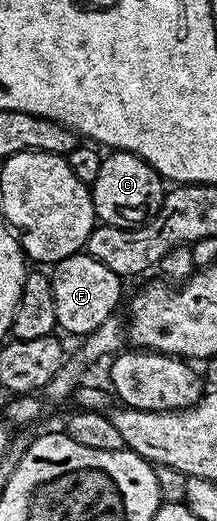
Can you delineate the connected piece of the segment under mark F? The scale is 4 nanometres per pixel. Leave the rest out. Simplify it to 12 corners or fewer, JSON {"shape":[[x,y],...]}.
{"shape":[[79,251],[53,266],[57,328],[115,316],[118,274]]}

